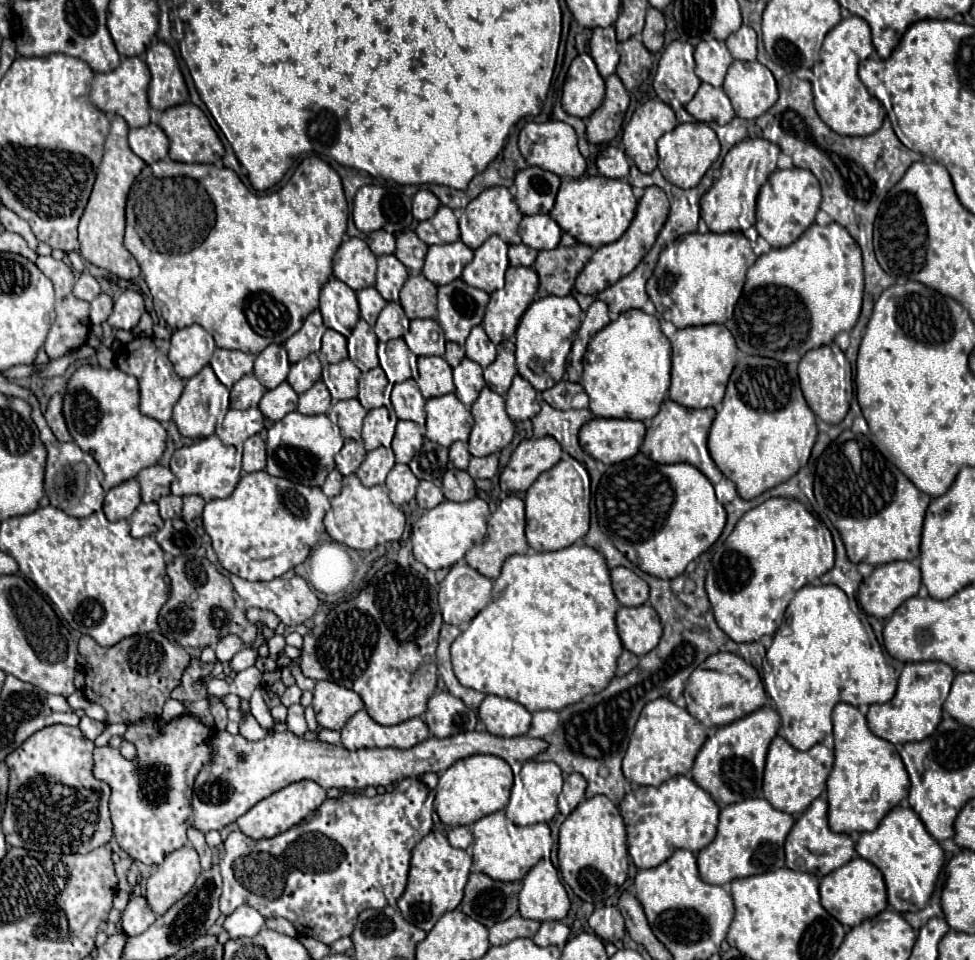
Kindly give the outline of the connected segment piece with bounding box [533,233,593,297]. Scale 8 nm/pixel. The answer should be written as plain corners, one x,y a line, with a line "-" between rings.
563,235
561,243
553,251
539,251
533,269
539,275
541,289
547,295
565,297
571,293
575,277
585,267
593,249
575,241
571,235

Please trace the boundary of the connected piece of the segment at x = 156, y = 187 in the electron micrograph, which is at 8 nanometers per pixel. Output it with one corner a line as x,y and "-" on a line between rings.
309,155
299,163
299,167
295,169
295,173
287,185
283,185
275,193
265,193
265,195
249,191
243,185
243,181
237,177
237,173
231,169
225,169
225,167
217,169
215,165
189,165
189,163
177,163
171,159
163,159
163,161
155,161
151,165
147,165
139,173
139,177
135,179
135,183
129,191
125,247
137,259
141,273
145,277
145,283
151,291
153,305
157,311
161,311
161,317
167,321
169,327
181,329
181,327
189,327
189,325
197,323
213,335
217,347
239,349
243,353
259,355
271,343
277,343
277,345
285,343
293,333
297,333
301,329
305,317
309,313
313,313
315,309
319,309
319,293
333,273
331,259
343,241
343,235
347,229
347,219
349,219
349,209
347,209
341,177
335,173
335,169
329,163
325,163
323,159
319,159
315,155

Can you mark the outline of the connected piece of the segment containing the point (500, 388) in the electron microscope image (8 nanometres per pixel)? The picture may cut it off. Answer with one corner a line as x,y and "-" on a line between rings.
503,341
497,345
497,359
483,369
483,377
489,389
493,389
499,395
505,395
511,387
513,377
517,375
515,365
515,343

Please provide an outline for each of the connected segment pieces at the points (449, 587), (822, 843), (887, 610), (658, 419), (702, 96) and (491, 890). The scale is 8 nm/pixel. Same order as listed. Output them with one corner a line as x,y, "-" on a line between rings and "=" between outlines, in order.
453,565
439,585
439,609
449,625
467,625
491,601
491,579
469,565
=
815,799
795,821
793,829
785,841
785,859
787,867
793,871
807,871
815,877
829,875
835,867
851,861
855,857
855,843
845,833
833,833
827,825
827,803
823,799
=
891,561
877,565
875,571
859,585
859,603
867,615
887,619
921,587
921,571
909,561
=
665,399
661,403
661,411
649,421
641,451
655,463
689,463
689,465
697,467
701,473
705,473
711,483
717,483
723,479
723,475
715,467
715,463
709,455
709,449
707,449
707,435
709,435
709,427
711,427
713,419
715,419
713,407
687,409
671,399
=
701,83
699,91
685,105
685,109
689,115
693,115
697,121
703,121
703,123
725,125
735,117
735,111
725,91
711,87
709,83
=
471,873
459,907
481,925
493,927
517,913
519,889
521,883
501,883
483,873

